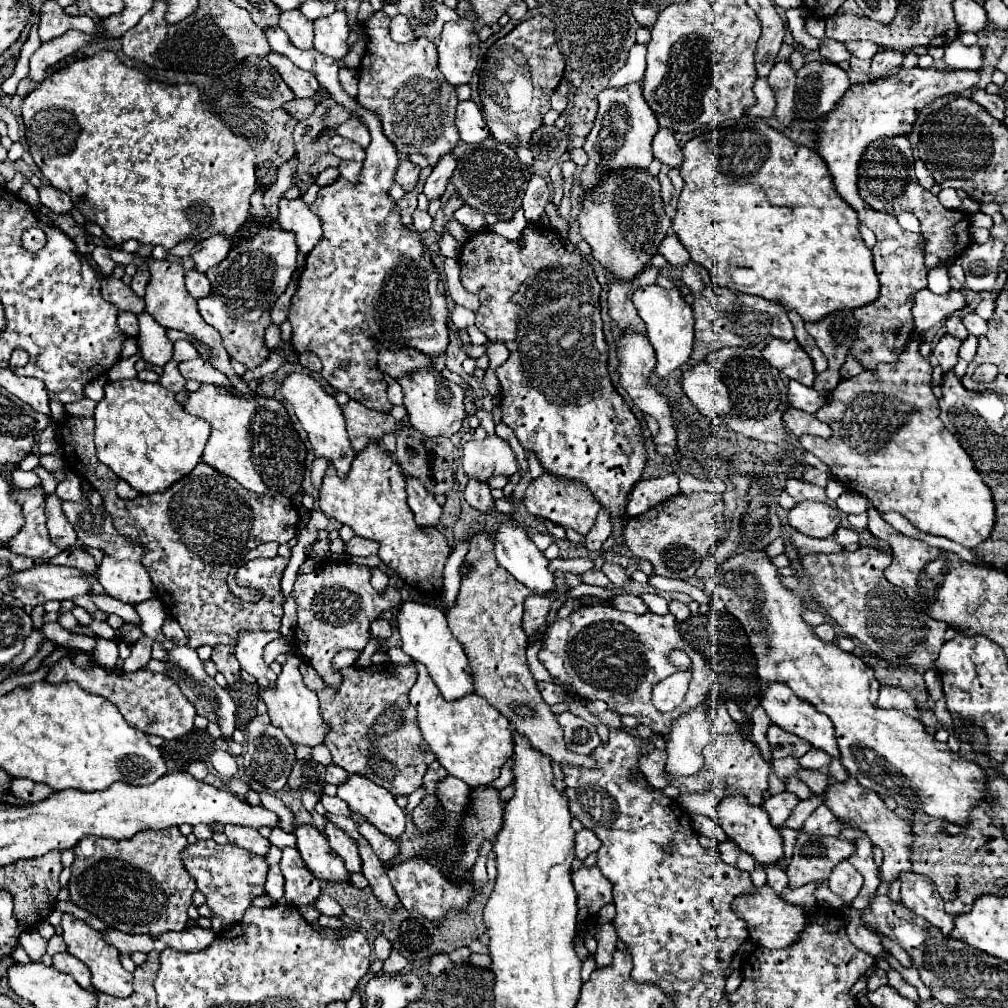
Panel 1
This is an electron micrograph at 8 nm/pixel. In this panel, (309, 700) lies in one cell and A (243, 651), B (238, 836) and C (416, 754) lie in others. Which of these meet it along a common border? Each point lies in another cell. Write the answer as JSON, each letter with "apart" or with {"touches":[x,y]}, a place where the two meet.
{"A":{"touches":[271,685]},"B":"apart","C":{"touches":[318,699]}}

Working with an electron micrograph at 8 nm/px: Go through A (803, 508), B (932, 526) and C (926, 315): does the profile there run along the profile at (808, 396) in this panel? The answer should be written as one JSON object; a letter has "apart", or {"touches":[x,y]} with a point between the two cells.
{"A":"apart","B":{"touches":[821,405]},"C":"apart"}

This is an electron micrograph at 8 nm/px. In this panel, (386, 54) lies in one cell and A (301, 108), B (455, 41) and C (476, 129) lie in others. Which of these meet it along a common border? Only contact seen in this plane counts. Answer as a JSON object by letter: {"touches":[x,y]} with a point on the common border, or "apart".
{"A":"apart","B":{"touches":[439,69]},"C":{"touches":[455,120]}}

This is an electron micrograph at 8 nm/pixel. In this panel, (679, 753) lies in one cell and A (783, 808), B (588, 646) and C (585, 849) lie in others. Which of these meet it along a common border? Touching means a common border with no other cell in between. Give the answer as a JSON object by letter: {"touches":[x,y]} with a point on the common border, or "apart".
{"A":"apart","B":{"touches":[681,716]},"C":"apart"}

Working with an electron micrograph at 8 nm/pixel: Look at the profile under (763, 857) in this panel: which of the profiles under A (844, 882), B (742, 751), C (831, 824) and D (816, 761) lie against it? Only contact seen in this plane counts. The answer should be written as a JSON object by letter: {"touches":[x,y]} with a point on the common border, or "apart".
{"A":"apart","B":{"touches":[744,795]},"C":"apart","D":"apart"}

